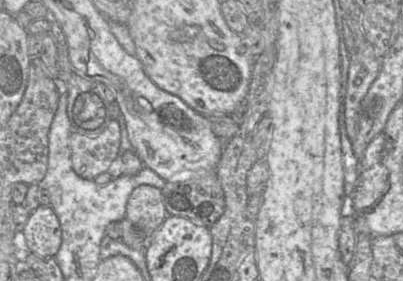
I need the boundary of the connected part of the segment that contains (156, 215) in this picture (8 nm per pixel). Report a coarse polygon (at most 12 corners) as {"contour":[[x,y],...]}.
{"contour":[[140,185],[125,217],[148,239],[167,215],[161,189]]}

